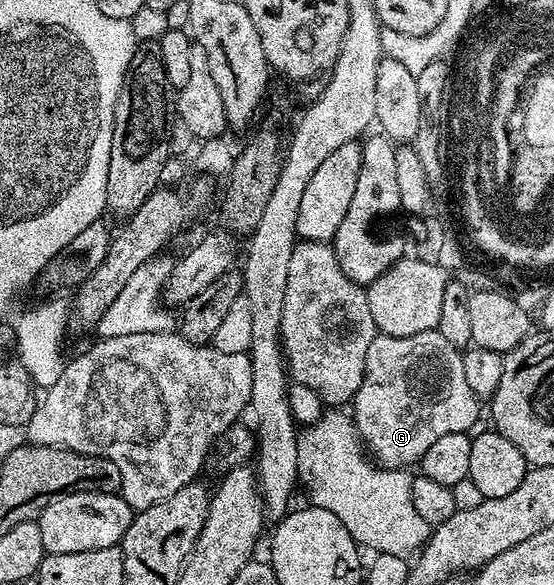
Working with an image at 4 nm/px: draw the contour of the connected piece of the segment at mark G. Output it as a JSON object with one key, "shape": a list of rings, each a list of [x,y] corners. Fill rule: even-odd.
{"shape":[[[436,330],[424,332],[423,334],[411,334],[407,338],[395,338],[394,336],[377,335],[371,342],[370,348],[367,349],[367,362],[365,363],[365,377],[359,386],[359,390],[353,395],[351,401],[351,415],[357,424],[357,430],[361,435],[361,443],[367,449],[368,455],[372,457],[378,465],[384,468],[408,469],[413,464],[416,465],[427,454],[429,449],[438,438],[443,438],[443,434],[459,434],[460,432],[469,432],[472,424],[477,420],[477,407],[479,401],[477,395],[471,390],[471,385],[467,383],[467,377],[463,370],[463,352],[462,349],[451,346],[443,334]]]}

